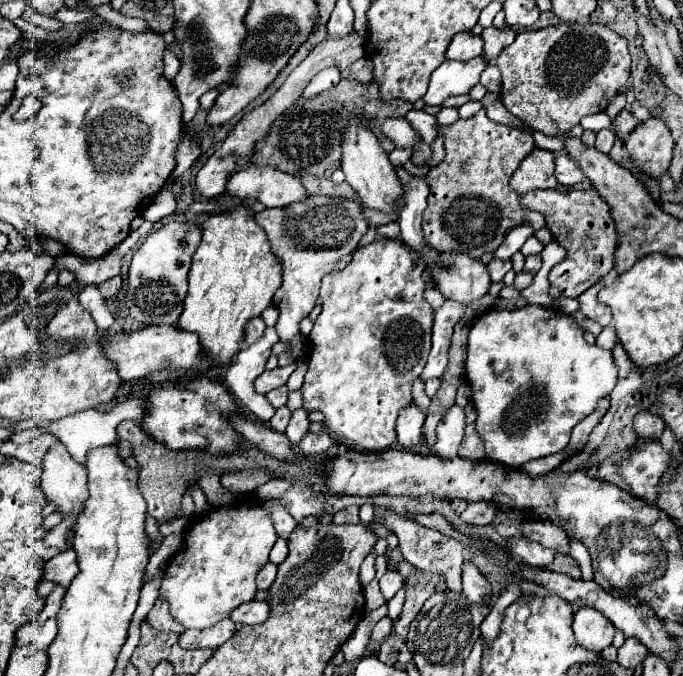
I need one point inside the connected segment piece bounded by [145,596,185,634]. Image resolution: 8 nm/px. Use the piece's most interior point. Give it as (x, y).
(158, 617)

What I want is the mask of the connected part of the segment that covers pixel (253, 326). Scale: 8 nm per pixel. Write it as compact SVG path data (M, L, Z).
M261 316L251 320L245 330L245 344L255 344L263 336L263 330L265 330L265 322L261 320Z

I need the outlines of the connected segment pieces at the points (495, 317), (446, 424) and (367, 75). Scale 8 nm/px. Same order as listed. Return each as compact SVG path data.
M529 304L517 310L493 308L475 318L469 330L465 360L465 376L471 386L477 412L475 426L485 442L487 460L507 468L519 468L529 460L561 452L571 438L573 426L587 418L595 410L599 398L609 394L617 382L617 368L613 364L611 350L587 344L583 330L573 316L539 304Z
M455 404L439 422L439 428L437 428L435 454L439 458L443 460L457 458L457 448L463 438L463 428L465 428L465 414L463 414L463 408Z
M361 58L357 60L355 64L351 64L351 68L345 68L341 72L341 78L343 80L357 80L357 82L371 82L371 62L367 58Z

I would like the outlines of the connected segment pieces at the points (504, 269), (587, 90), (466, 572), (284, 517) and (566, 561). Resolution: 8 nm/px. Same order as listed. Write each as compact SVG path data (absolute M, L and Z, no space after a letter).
M493 258L489 262L489 276L491 276L491 282L501 282L503 276L511 270L511 260L499 260L499 258Z
M557 24L543 30L517 32L515 42L507 46L497 58L497 66L503 74L501 102L517 116L525 126L539 130L547 136L569 132L589 112L605 112L605 108L627 88L631 56L627 40L601 24Z
M463 564L463 594L473 604L485 604L491 598L491 586L473 564Z
M267 500L265 508L269 508L269 516L271 516L273 524L275 524L277 534L279 534L281 538L285 538L285 540L287 540L287 538L289 538L289 534L295 530L297 522L291 518L291 514L287 514L287 512L285 512L285 506L283 506L283 504L279 504L279 502L269 502L269 500Z
M555 554L553 562L549 566L545 566L543 570L551 570L551 572L563 572L571 578L581 578L581 570L575 564L575 560L571 556L563 556L563 554Z

